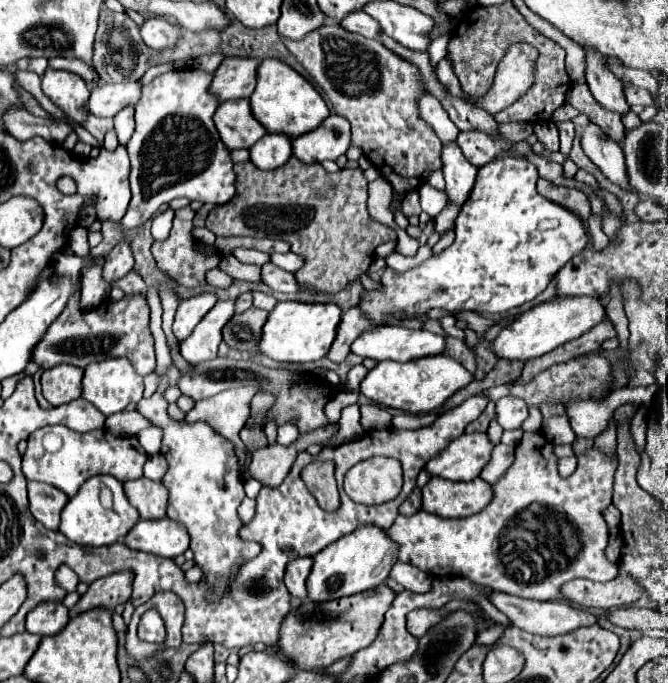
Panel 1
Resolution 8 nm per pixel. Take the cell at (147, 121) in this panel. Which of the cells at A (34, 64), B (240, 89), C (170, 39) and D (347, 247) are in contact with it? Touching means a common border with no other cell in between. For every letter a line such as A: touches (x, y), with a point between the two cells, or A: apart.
A: apart
B: touches (210, 92)
C: apart
D: touches (234, 185)

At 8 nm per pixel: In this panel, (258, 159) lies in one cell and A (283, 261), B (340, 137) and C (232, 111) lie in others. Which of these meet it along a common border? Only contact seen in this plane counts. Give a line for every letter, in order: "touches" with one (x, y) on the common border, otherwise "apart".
A: apart
B: touches (291, 146)
C: touches (257, 141)

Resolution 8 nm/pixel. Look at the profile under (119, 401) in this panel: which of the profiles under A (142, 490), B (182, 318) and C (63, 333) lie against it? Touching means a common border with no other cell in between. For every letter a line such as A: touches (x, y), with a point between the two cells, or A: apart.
A: apart
B: apart
C: touches (117, 357)

